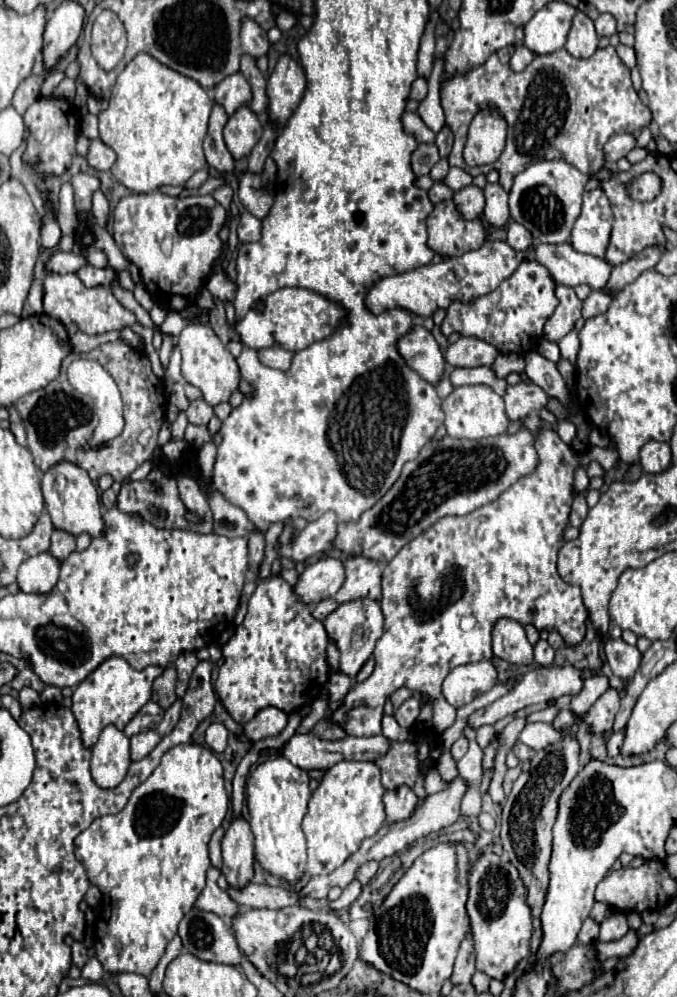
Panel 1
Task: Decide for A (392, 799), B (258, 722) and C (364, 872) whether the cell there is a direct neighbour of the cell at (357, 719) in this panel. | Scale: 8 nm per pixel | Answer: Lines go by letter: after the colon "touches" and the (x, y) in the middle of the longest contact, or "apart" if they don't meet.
A: apart
B: apart
C: apart

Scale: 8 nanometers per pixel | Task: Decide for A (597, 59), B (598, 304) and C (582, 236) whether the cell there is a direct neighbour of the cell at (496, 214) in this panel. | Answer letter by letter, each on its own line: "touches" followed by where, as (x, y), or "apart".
A: touches (502, 187)
B: apart
C: apart

